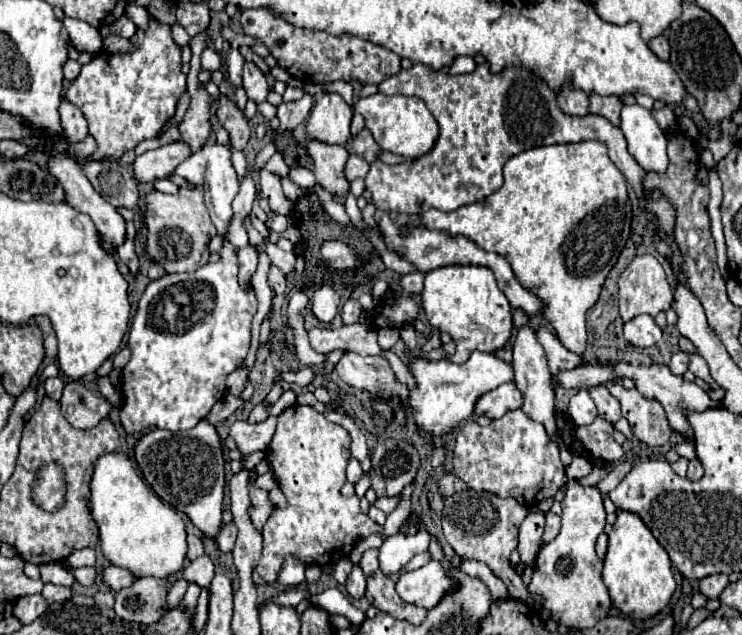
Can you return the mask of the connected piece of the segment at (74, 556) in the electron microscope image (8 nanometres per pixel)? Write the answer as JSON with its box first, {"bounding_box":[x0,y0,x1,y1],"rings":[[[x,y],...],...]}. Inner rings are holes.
{"bounding_box":[66,549,94,569],"rings":[[[80,549],[80,551],[74,551],[70,553],[70,557],[66,559],[66,563],[74,569],[78,567],[92,567],[94,565],[94,551],[92,549]]]}

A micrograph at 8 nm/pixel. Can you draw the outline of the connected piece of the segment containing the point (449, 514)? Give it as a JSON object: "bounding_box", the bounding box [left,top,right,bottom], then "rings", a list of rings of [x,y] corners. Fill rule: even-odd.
{"bounding_box":[442,489,534,605],"rings":[[[466,489],[446,499],[444,511],[442,511],[442,529],[444,529],[446,541],[452,545],[452,549],[460,557],[486,563],[492,569],[492,573],[506,583],[510,599],[522,601],[526,605],[528,603],[534,605],[520,575],[516,575],[514,565],[510,563],[510,553],[518,545],[518,527],[526,515],[528,515],[528,509],[514,499],[500,499],[486,491],[478,493],[474,489]]]}

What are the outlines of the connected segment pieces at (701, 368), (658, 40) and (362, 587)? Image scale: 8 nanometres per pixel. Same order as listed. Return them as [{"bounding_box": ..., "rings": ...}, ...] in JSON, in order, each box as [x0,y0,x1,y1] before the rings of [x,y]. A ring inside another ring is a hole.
[{"bounding_box":[688,353,718,389],"rings":[[[688,353],[688,369],[690,369],[696,377],[704,379],[706,383],[710,383],[712,389],[718,389],[718,385],[716,385],[716,383],[712,381],[712,377],[710,377],[710,371],[708,371],[706,361],[704,361],[698,353]]]},{"bounding_box":[648,35,670,61],"rings":[[[658,35],[658,37],[650,39],[650,41],[648,41],[648,47],[650,47],[650,51],[652,51],[658,59],[668,61],[668,57],[670,57],[670,45],[668,45],[668,39],[666,39],[664,35]]]},{"bounding_box":[346,563,366,599],"rings":[[[358,563],[352,567],[352,573],[348,575],[346,589],[348,589],[348,593],[350,593],[352,597],[356,597],[356,599],[364,597],[364,591],[366,591],[366,579],[364,579],[364,573],[362,573],[362,569],[360,569]]]}]

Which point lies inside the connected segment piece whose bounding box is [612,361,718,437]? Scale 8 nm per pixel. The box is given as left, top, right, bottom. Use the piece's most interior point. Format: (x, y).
(656, 382)

